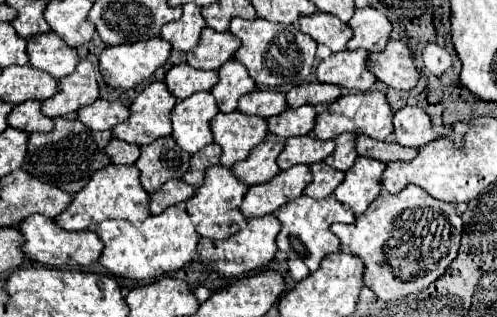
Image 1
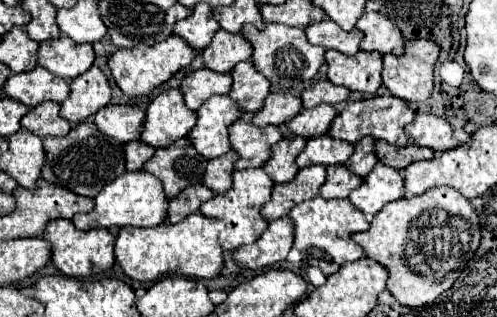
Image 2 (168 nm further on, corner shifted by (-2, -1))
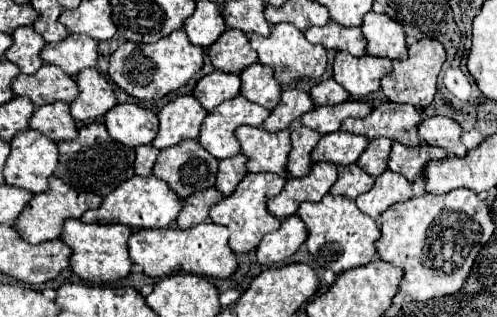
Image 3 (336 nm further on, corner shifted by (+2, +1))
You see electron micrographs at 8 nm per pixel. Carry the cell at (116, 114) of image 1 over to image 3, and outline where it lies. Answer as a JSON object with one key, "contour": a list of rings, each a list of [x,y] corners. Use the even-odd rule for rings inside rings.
{"contour":[[[122,103],[112,107],[112,111],[104,115],[104,125],[112,139],[118,139],[128,147],[150,145],[158,131],[156,115],[136,103]]]}

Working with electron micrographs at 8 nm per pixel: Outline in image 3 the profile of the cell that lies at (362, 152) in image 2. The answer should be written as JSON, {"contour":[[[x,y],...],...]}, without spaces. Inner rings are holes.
{"contour":[[[370,139],[368,147],[364,149],[364,153],[360,155],[360,159],[356,161],[356,165],[360,169],[364,169],[370,177],[378,177],[384,169],[386,169],[386,159],[388,159],[388,151],[392,147],[390,139]]]}

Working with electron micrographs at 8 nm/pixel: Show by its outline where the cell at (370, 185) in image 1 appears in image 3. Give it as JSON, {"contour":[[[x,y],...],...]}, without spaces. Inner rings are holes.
{"contour":[[[386,169],[382,175],[376,177],[370,191],[356,197],[356,205],[362,213],[370,215],[372,219],[378,219],[390,205],[406,201],[412,195],[414,193],[410,181],[404,175]]]}

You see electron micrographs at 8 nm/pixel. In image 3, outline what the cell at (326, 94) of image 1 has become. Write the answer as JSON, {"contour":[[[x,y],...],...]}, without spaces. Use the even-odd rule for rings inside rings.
{"contour":[[[326,79],[326,81],[316,83],[310,89],[310,97],[316,105],[336,105],[336,103],[344,103],[350,99],[350,95],[334,79]]]}

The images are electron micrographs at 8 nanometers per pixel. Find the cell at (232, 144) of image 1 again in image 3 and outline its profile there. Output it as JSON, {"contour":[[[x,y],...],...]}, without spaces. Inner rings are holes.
{"contour":[[[242,125],[234,133],[242,145],[242,153],[248,157],[246,167],[250,173],[268,171],[268,173],[288,177],[284,171],[284,161],[290,151],[288,129],[270,133],[270,131],[264,131],[262,127]]]}

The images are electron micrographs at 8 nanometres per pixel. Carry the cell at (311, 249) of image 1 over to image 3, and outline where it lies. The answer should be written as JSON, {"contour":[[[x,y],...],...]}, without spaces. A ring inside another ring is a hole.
{"contour":[[[328,193],[322,197],[320,203],[310,203],[310,201],[300,203],[298,217],[304,221],[308,229],[308,239],[306,239],[308,253],[322,269],[330,265],[334,273],[342,273],[346,269],[360,267],[376,259],[374,241],[380,237],[380,231],[378,231],[380,227],[372,217],[364,215],[352,199],[334,197]]]}

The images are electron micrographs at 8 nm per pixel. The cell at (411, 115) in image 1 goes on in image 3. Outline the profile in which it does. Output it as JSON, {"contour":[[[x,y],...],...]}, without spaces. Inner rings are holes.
{"contour":[[[428,117],[418,123],[418,135],[424,143],[444,147],[450,155],[466,155],[466,147],[460,143],[460,125],[450,117]]]}

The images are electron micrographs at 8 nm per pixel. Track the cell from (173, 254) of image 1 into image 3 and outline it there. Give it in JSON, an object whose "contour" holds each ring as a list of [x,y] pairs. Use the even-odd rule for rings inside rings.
{"contour":[[[198,223],[188,229],[166,227],[166,229],[136,229],[128,239],[128,253],[134,265],[142,267],[148,277],[164,277],[172,273],[194,273],[202,277],[226,279],[230,277],[238,263],[228,247],[228,229],[216,223]]]}

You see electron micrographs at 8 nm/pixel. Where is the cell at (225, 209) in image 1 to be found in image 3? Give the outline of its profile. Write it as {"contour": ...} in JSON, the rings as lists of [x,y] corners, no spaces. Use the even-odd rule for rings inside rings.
{"contour":[[[248,173],[236,187],[236,191],[230,197],[224,197],[222,201],[218,201],[216,205],[210,207],[210,219],[216,225],[224,225],[228,227],[228,245],[234,253],[246,253],[250,249],[256,249],[256,245],[260,243],[260,239],[272,231],[276,231],[276,227],[280,227],[280,221],[276,217],[272,217],[266,209],[266,201],[274,195],[280,193],[280,189],[284,187],[286,179],[280,175],[272,175],[272,173]]]}

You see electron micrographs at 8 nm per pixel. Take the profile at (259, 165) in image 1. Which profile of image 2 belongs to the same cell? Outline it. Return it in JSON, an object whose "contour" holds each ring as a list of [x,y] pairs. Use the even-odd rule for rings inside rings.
{"contour":[[[298,135],[284,137],[280,143],[276,143],[272,147],[272,159],[264,165],[264,171],[276,183],[288,183],[288,181],[292,181],[296,177],[296,173],[300,171],[298,165],[296,165],[296,157],[304,149],[306,141],[308,139],[298,137]]]}

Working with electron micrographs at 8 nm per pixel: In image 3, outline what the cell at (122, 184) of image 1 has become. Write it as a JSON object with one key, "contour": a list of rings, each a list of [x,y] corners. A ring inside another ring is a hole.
{"contour":[[[134,175],[126,183],[120,183],[110,195],[104,197],[102,205],[98,209],[86,211],[80,221],[82,223],[122,223],[128,227],[168,227],[180,211],[180,199],[172,189],[158,177],[148,175],[148,177],[138,177]]]}

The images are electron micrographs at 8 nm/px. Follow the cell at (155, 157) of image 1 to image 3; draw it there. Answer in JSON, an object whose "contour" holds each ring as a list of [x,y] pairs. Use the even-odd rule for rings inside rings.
{"contour":[[[184,139],[174,147],[162,149],[152,169],[180,199],[194,191],[214,187],[216,171],[218,159],[200,147],[196,139]]]}

